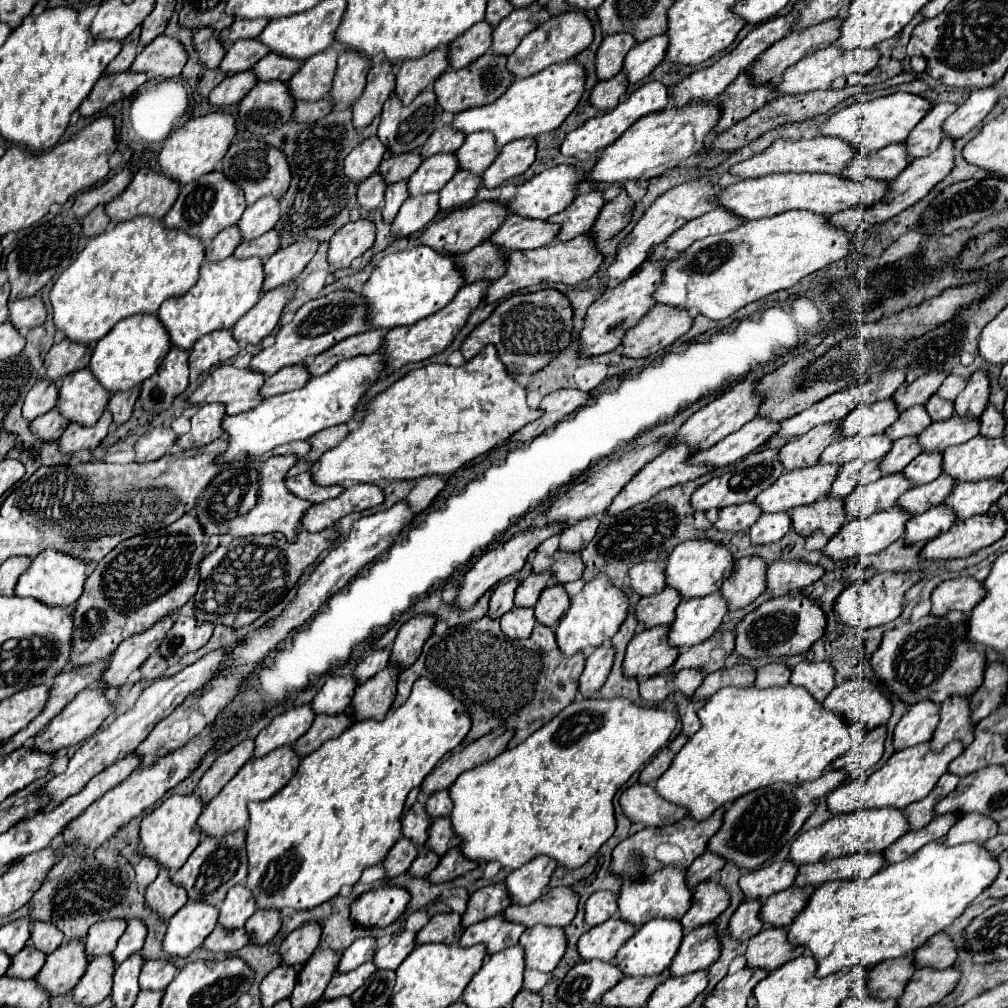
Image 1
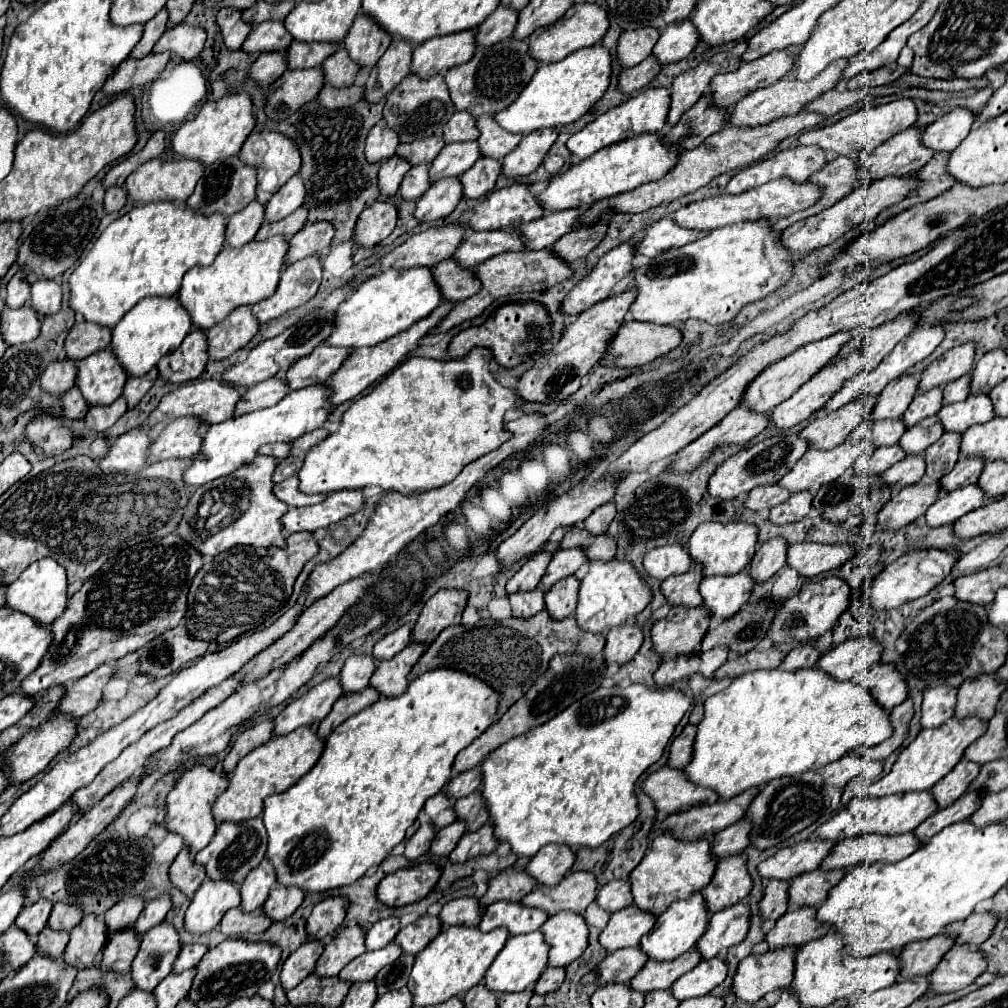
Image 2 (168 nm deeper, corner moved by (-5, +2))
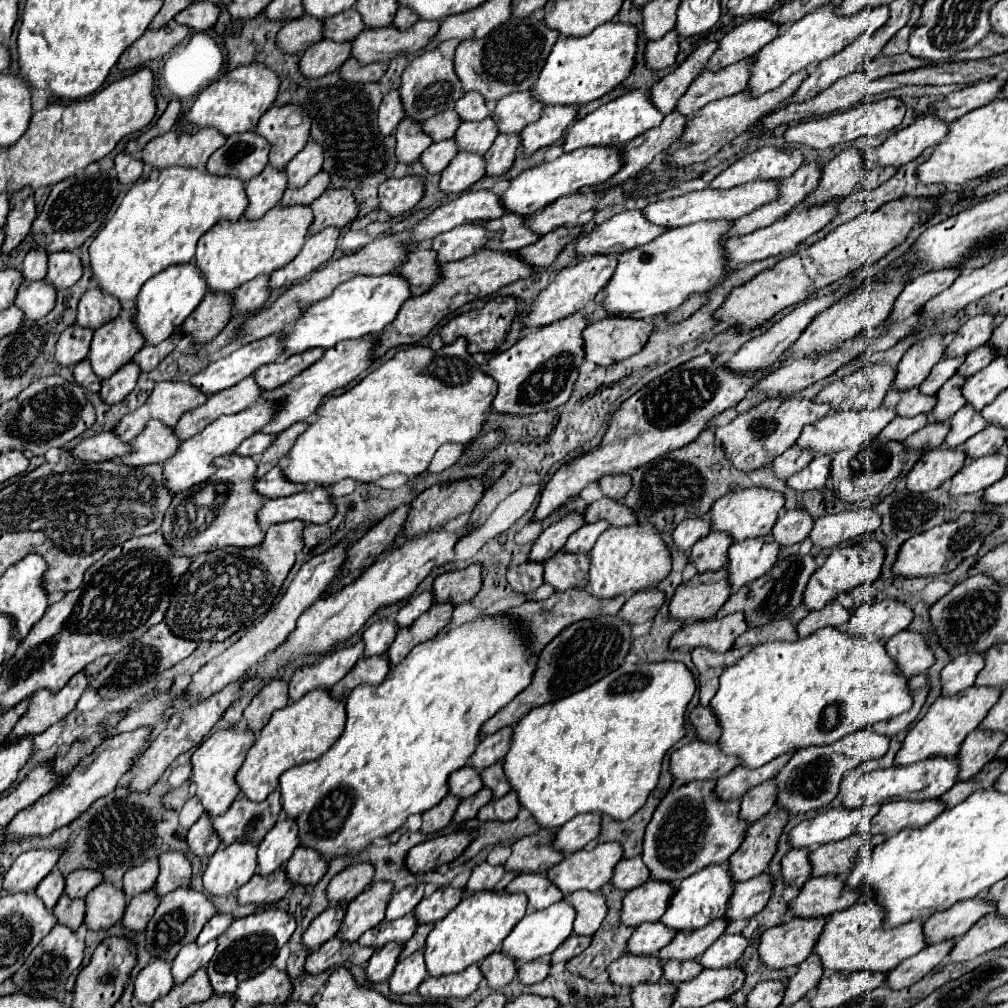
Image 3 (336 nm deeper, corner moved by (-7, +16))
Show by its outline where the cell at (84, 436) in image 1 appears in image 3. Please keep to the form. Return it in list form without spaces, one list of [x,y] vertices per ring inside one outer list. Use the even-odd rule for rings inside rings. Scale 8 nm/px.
[[[126,364],[126,368],[118,370],[114,376],[110,376],[110,380],[102,380],[102,390],[100,390],[100,398],[104,404],[114,406],[118,402],[122,402],[136,386],[140,372],[136,364]]]

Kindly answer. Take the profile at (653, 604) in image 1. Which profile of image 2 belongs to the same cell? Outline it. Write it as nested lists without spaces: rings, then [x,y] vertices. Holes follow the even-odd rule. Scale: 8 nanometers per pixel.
[[[692,566],[688,572],[684,574],[676,574],[668,580],[662,582],[662,592],[668,598],[670,604],[678,606],[678,604],[688,604],[688,606],[700,606],[702,598],[700,598],[700,580],[704,578],[704,574],[700,574],[700,566]]]

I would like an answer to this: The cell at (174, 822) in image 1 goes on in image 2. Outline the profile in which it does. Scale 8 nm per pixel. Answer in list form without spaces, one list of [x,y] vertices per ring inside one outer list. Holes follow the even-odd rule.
[[[194,764],[180,774],[174,790],[168,794],[168,798],[166,798],[166,810],[168,810],[166,820],[168,820],[168,824],[166,826],[170,832],[178,832],[184,838],[184,842],[192,850],[192,856],[196,852],[200,852],[212,840],[212,834],[216,834],[216,822],[212,816],[212,806],[214,806],[216,798],[226,788],[228,788],[228,774],[214,770],[206,764]]]

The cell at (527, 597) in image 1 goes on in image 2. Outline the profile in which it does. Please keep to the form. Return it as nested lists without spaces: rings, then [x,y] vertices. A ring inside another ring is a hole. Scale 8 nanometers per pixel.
[[[570,548],[570,550],[558,550],[542,578],[542,586],[550,588],[554,582],[574,574],[582,564],[588,562],[588,556],[582,548]]]

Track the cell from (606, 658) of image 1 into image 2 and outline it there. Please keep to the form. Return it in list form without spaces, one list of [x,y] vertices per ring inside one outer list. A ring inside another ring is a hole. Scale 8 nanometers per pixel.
[[[626,622],[624,626],[612,628],[606,634],[606,652],[604,652],[606,662],[608,664],[628,662],[638,652],[642,642],[644,642],[644,634],[642,634],[642,628],[636,624]]]

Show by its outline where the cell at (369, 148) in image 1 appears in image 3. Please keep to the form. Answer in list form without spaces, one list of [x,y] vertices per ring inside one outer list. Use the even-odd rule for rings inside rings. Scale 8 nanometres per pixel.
[[[398,90],[388,92],[382,100],[382,104],[380,104],[380,110],[378,110],[378,130],[380,130],[380,134],[390,136],[404,116],[406,114],[402,112],[402,102],[398,100]]]

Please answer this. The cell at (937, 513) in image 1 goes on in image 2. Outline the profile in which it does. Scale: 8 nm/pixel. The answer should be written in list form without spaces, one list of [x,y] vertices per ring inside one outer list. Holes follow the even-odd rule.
[[[970,484],[964,488],[956,488],[952,492],[944,494],[942,498],[938,498],[928,508],[924,522],[932,528],[952,524],[958,518],[962,518],[964,514],[978,510],[980,506],[984,506],[984,492],[980,490],[978,484]]]

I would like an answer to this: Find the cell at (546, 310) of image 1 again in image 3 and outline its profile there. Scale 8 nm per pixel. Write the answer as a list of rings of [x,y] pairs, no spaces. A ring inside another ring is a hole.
[[[512,296],[492,298],[482,308],[474,308],[474,310],[466,312],[466,314],[454,316],[446,326],[442,326],[440,336],[442,336],[444,344],[452,344],[460,336],[468,338],[468,352],[470,354],[476,354],[476,352],[494,352],[496,348],[500,348],[504,344],[504,340],[508,336],[510,324],[512,324],[512,320],[518,314],[518,304],[522,304],[522,302],[512,298]]]

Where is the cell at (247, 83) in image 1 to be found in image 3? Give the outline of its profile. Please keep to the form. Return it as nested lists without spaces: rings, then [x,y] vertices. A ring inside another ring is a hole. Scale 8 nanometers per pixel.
[[[302,16],[298,20],[286,22],[278,32],[276,40],[278,40],[276,46],[282,52],[302,54],[310,44],[316,44],[318,40],[322,40],[322,22],[310,16]]]

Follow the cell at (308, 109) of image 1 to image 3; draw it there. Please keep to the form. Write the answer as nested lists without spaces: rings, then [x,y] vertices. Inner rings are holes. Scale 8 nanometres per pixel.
[[[348,58],[342,68],[340,68],[340,78],[346,80],[346,82],[360,82],[360,84],[366,84],[366,82],[374,82],[374,80],[380,80],[380,76],[386,72],[386,66],[384,64],[368,64],[368,66],[362,66],[358,64],[354,58]]]

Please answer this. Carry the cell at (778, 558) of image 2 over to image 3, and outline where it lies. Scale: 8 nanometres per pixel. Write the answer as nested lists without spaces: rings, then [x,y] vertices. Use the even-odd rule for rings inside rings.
[[[786,510],[778,516],[772,528],[772,536],[780,546],[792,546],[808,536],[812,524],[814,520],[806,510]]]

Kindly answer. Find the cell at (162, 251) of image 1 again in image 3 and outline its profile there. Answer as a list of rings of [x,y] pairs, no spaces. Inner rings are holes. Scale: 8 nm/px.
[[[180,166],[164,168],[154,178],[136,182],[126,192],[114,216],[108,220],[108,224],[98,232],[98,236],[90,244],[88,254],[90,254],[92,280],[102,292],[114,296],[116,300],[132,302],[136,300],[136,294],[140,292],[142,284],[148,278],[156,276],[158,272],[170,266],[192,262],[196,242],[200,240],[200,236],[206,234],[212,226],[216,226],[220,220],[228,222],[238,220],[244,208],[246,208],[246,192],[240,180],[210,176],[206,170],[196,170],[196,168],[180,168]]]

